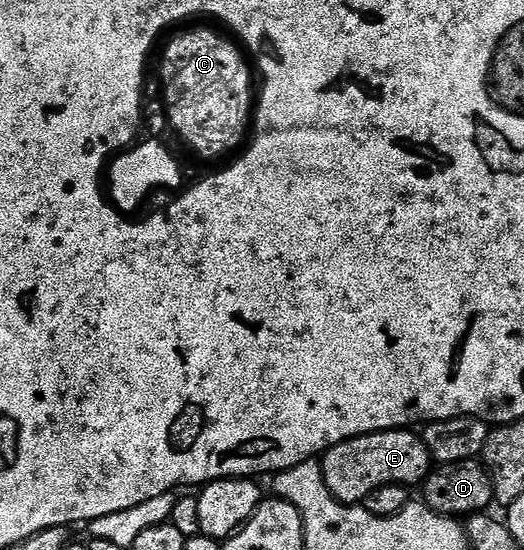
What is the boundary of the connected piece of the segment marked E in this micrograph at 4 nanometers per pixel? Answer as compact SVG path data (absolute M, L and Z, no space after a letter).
M411 429L359 435L356 439L330 447L322 456L321 462L325 485L339 502L348 505L362 504L365 496L373 489L381 489L381 485L422 484L433 470L433 460L423 443L422 434Z

